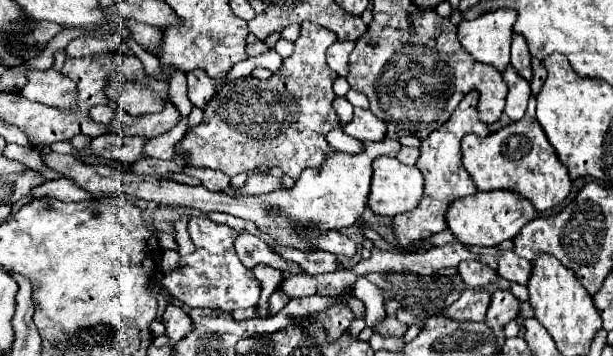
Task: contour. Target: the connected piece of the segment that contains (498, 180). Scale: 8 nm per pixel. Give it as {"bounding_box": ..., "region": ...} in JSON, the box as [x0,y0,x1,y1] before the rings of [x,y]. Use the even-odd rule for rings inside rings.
{"bounding_box":[461,117,571,213],"region":[[[523,117],[521,121],[511,123],[487,137],[477,137],[477,135],[469,133],[461,141],[461,153],[463,153],[463,167],[469,171],[473,183],[479,191],[513,189],[513,191],[521,193],[523,197],[533,199],[533,205],[537,207],[539,213],[561,203],[571,191],[569,173],[567,173],[565,165],[561,165],[553,145],[547,141],[543,129],[539,129],[539,133],[535,133],[535,119]],[[511,135],[521,135],[523,139],[531,141],[529,149],[519,159],[507,155],[507,139]]]}

